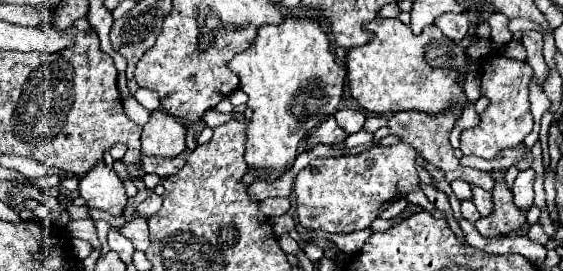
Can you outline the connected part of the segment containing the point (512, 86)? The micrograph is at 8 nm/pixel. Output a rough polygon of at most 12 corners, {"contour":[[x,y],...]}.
{"contour":[[490,53],[464,155],[498,159],[532,131],[526,61]]}

